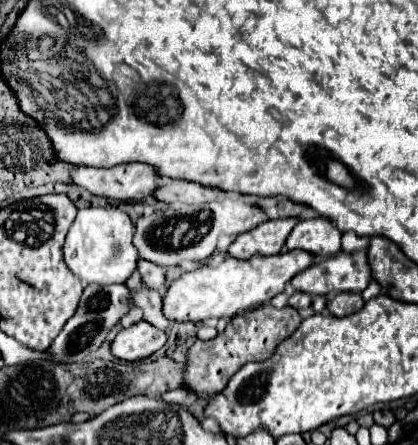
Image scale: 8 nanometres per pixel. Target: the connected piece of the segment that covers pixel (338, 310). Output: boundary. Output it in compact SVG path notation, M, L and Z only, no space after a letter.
M338 293L338 295L332 295L334 299L328 301L328 309L332 315L336 317L346 317L346 315L352 315L356 313L358 309L364 307L364 299L360 293Z

